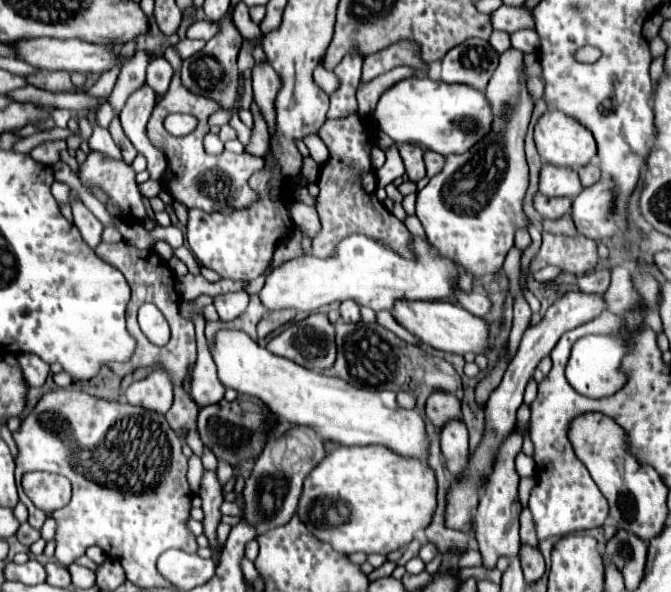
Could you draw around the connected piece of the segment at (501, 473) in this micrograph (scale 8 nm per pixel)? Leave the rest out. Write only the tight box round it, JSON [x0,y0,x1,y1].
[474,424,522,570]

